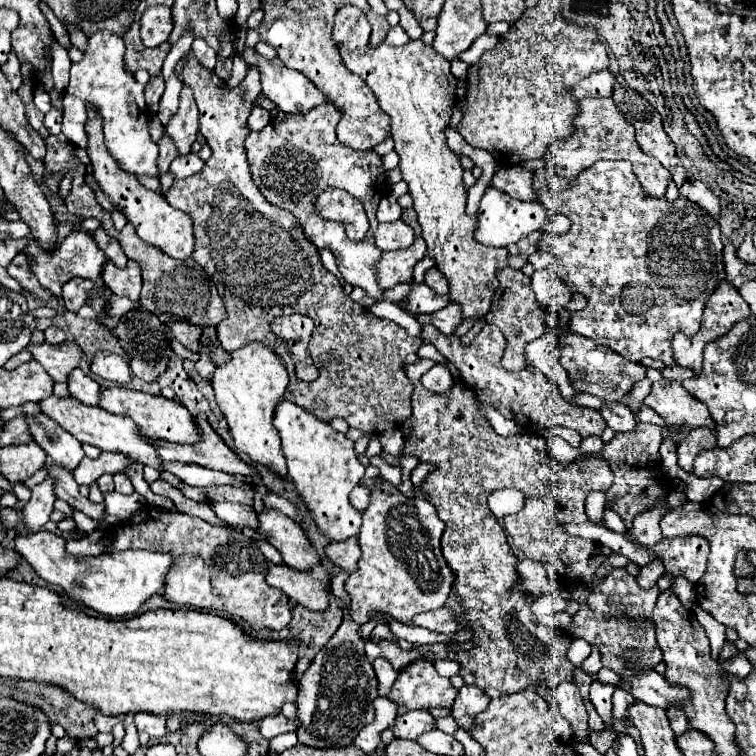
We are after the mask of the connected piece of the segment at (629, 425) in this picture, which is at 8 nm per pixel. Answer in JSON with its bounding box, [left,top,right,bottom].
[599,403,637,433]

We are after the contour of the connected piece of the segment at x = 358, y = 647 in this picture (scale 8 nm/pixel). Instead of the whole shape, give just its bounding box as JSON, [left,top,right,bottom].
[297,611,377,747]

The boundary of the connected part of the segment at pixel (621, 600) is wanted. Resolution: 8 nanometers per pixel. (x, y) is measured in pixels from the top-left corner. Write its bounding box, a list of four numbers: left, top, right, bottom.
[567,569,661,677]

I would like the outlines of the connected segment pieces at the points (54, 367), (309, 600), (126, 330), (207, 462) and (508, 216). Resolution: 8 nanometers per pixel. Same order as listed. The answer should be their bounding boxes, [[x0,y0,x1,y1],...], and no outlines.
[[27,341,83,381],[265,563,329,611],[113,307,171,383],[153,413,255,475],[473,189,547,247]]

